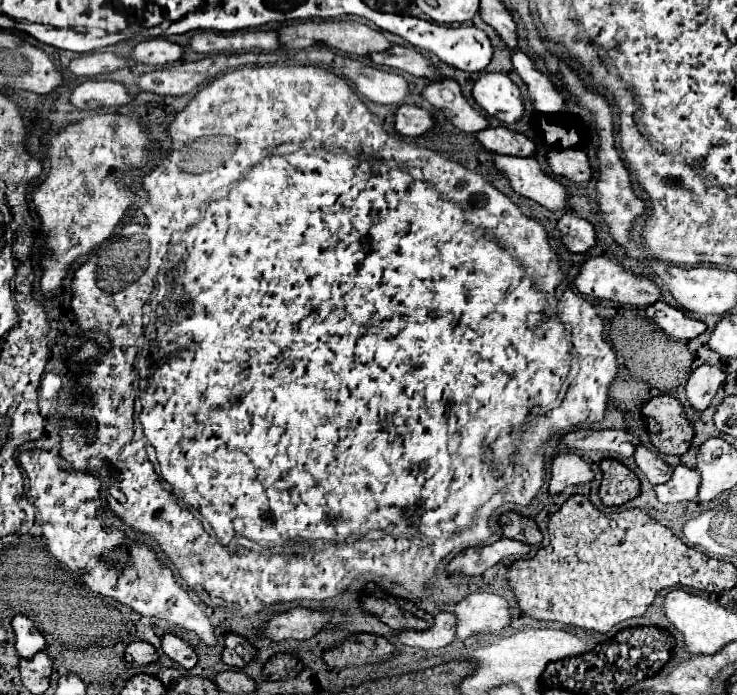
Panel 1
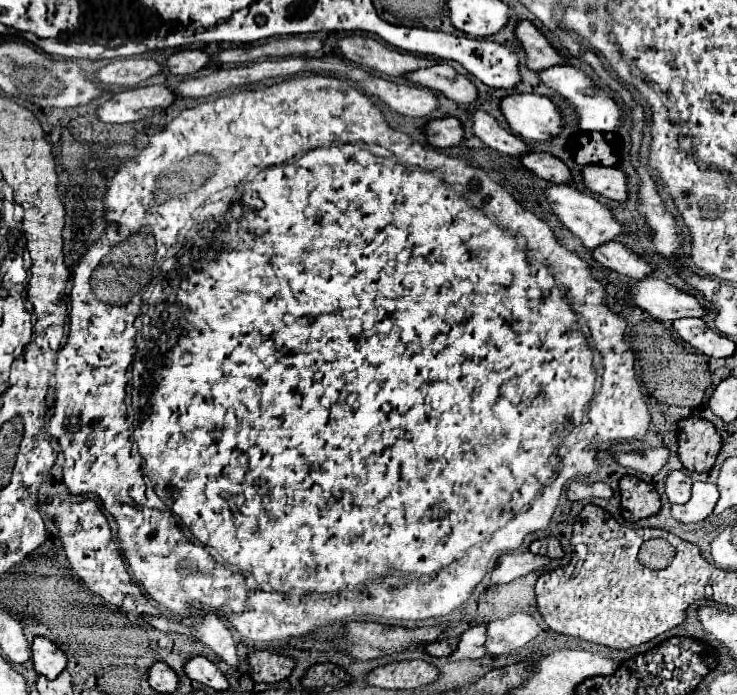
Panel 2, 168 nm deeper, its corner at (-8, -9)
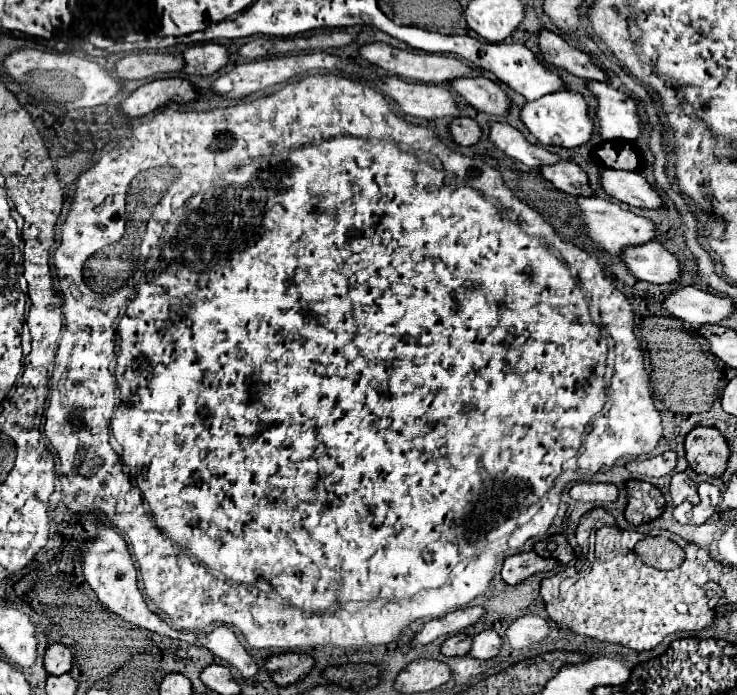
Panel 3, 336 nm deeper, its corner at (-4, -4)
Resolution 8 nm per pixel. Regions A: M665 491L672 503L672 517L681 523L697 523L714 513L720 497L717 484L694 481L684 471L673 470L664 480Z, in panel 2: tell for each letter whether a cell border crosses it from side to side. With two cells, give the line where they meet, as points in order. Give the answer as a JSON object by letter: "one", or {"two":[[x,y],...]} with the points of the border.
{"A":{"two":[[694,481],[691,486],[690,498],[682,504],[676,503],[672,505]]}}

